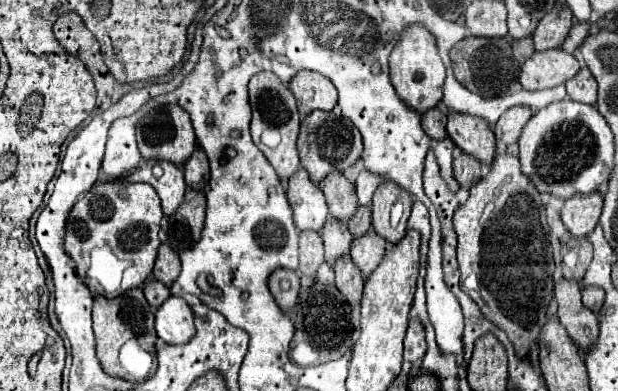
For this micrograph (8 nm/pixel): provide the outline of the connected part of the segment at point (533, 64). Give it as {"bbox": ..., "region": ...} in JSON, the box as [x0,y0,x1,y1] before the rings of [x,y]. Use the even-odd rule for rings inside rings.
{"bbox":[519,50,579,90],"region":[[[563,50],[535,52],[523,66],[519,84],[523,90],[545,90],[565,84],[579,70],[579,62],[575,56]]]}

